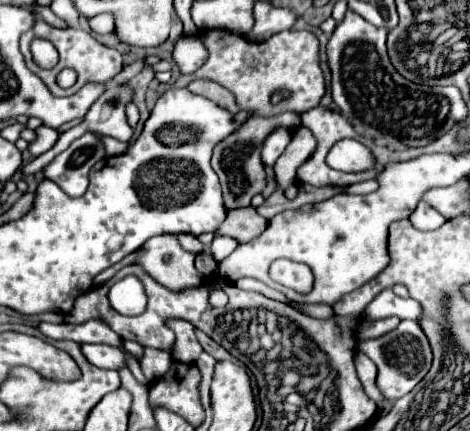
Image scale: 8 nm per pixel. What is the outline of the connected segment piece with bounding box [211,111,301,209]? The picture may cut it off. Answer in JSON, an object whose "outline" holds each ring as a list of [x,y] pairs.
{"outline":[[[285,111],[285,113],[273,115],[273,117],[251,117],[249,121],[245,121],[245,125],[239,131],[235,131],[227,139],[223,139],[213,149],[211,167],[219,175],[219,181],[221,181],[221,187],[223,187],[223,197],[225,197],[225,207],[227,209],[247,207],[249,201],[251,201],[251,197],[263,191],[263,187],[265,187],[265,171],[261,167],[261,145],[263,145],[265,137],[275,127],[279,127],[279,125],[297,129],[301,125],[299,123],[299,115],[295,111]]]}

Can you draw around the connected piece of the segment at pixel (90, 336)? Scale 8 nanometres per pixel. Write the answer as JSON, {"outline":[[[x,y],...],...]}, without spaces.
{"outline":[[[89,319],[83,325],[51,325],[51,323],[41,323],[39,325],[41,333],[51,337],[51,339],[71,339],[77,343],[105,343],[105,345],[121,345],[123,339],[111,331],[111,327],[101,321],[101,319]]]}

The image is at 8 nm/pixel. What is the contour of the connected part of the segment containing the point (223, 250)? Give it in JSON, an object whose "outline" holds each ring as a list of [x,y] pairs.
{"outline":[[[215,237],[213,239],[213,243],[211,243],[211,247],[209,247],[209,253],[213,255],[213,259],[217,259],[217,263],[221,263],[235,247],[237,247],[239,243],[235,241],[235,239],[231,239],[231,237]]]}

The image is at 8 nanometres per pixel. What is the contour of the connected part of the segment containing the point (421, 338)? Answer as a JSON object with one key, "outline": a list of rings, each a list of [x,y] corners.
{"outline":[[[401,321],[395,331],[383,335],[383,337],[357,341],[357,349],[361,349],[361,353],[365,353],[371,361],[375,361],[375,365],[379,369],[377,387],[391,401],[407,395],[427,375],[427,371],[431,367],[429,341],[415,321]]]}

